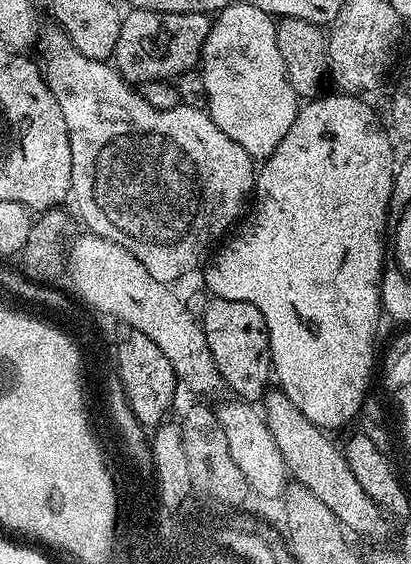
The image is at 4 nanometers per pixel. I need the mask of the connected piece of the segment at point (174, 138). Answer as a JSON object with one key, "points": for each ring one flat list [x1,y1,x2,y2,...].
{"points":[[56,26,50,28,46,36,44,33,40,37,39,48,45,51,45,64,43,63,45,85,53,91,55,102,59,102,59,110,63,110,63,122,67,122,67,134,71,142,71,186,73,187,71,200,72,203,77,203,78,213,76,212,76,215,79,220,79,215,81,215,82,222,89,227,86,229,92,235,102,236,115,242,120,248,130,252,143,266,143,270,151,274,151,278,172,285,173,280,187,275,201,259,204,261,205,251,221,235,224,237,242,219,247,208,247,201,255,192,255,161,247,154,247,150,243,150,243,146,239,146,239,142,231,142,231,138,227,138,227,134,223,134,223,130,215,126,215,122,209,117,205,108,192,108,182,103,177,104,171,110,155,110,155,106,147,106,147,102,143,102,140,91,135,90,134,85,122,80,121,73,112,63,79,54,75,46,71,46,65,32]]}

